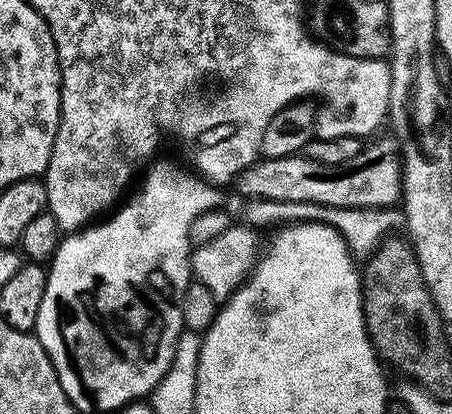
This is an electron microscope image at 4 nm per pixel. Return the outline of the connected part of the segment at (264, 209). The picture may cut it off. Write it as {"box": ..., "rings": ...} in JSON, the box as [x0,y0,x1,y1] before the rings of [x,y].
{"box":[244,200,405,257],"rings":[[[252,200],[246,206],[246,220],[244,221],[254,228],[304,222],[327,224],[341,233],[348,251],[356,257],[370,255],[380,242],[389,233],[392,233],[389,231],[397,227],[400,229],[405,222],[403,210],[395,206],[390,208],[343,208],[321,206],[319,203],[273,202],[272,200]]]}

